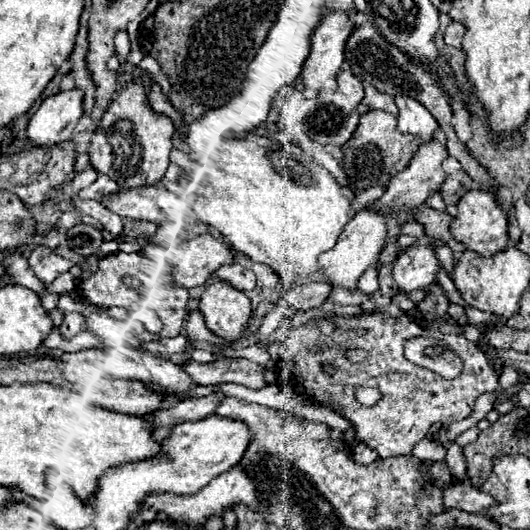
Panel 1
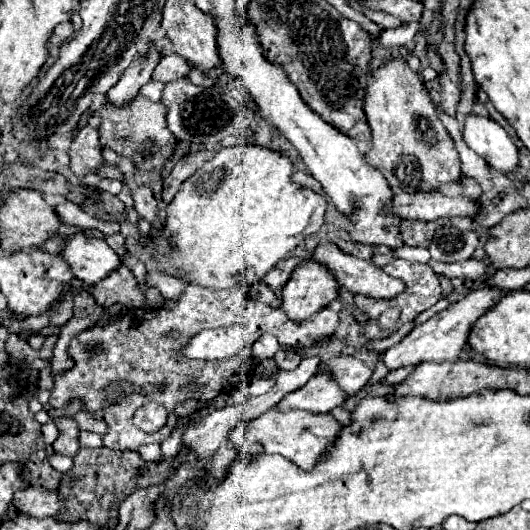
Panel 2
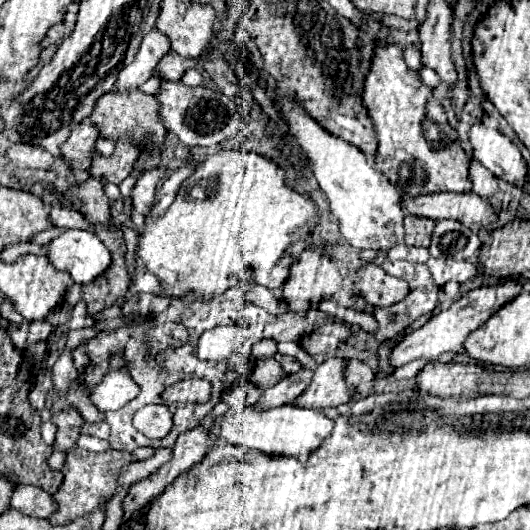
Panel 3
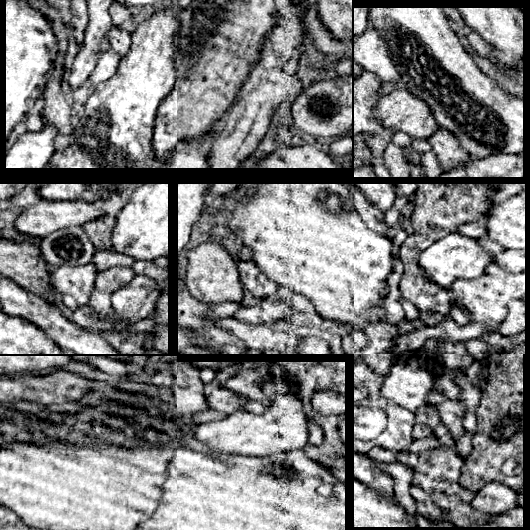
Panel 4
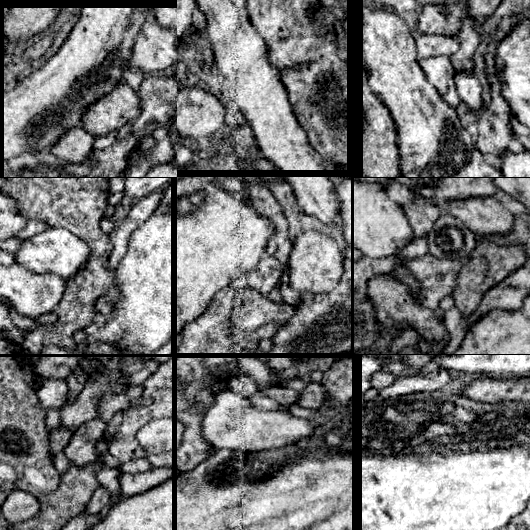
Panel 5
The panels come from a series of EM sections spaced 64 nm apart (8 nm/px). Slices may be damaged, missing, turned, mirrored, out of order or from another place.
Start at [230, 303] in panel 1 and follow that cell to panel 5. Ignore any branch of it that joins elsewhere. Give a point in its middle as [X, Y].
[315, 264]

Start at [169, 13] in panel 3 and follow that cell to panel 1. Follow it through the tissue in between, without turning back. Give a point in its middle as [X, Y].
[326, 49]

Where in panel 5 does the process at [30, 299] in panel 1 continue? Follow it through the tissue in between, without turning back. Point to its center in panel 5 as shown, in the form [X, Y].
[502, 341]

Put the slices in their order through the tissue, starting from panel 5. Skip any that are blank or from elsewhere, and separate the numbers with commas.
5, 4, 3, 2, 1

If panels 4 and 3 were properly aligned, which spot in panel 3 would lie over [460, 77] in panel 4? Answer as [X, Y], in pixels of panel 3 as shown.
[62, 69]

